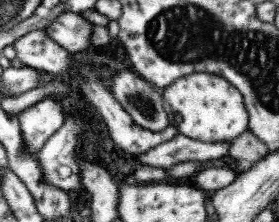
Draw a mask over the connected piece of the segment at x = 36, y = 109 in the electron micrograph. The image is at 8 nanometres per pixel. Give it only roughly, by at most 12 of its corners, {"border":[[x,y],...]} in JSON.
{"border":[[59,100],[16,114],[23,148],[37,153],[63,124]]}

